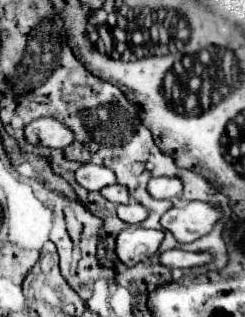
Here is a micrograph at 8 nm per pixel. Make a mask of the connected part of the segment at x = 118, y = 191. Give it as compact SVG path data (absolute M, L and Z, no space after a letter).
M112 184L112 186L106 186L106 188L102 188L100 190L100 194L106 198L106 200L110 200L110 202L114 202L114 204L128 204L128 190L124 188L124 186L120 186L120 184Z

